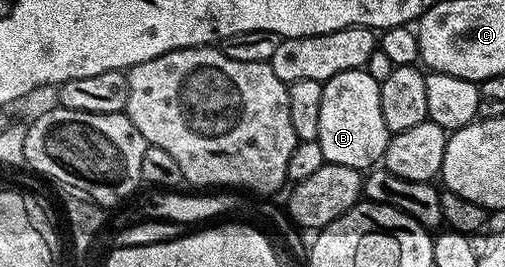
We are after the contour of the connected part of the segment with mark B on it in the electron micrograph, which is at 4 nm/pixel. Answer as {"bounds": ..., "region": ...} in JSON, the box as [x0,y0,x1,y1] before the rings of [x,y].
{"bounds":[318,68,389,170],"region":[[[362,68],[345,70],[345,74],[337,74],[325,81],[321,94],[321,126],[318,141],[328,164],[371,170],[382,161],[387,149],[389,133],[385,126],[385,118],[381,118],[379,86],[377,81]]]}

